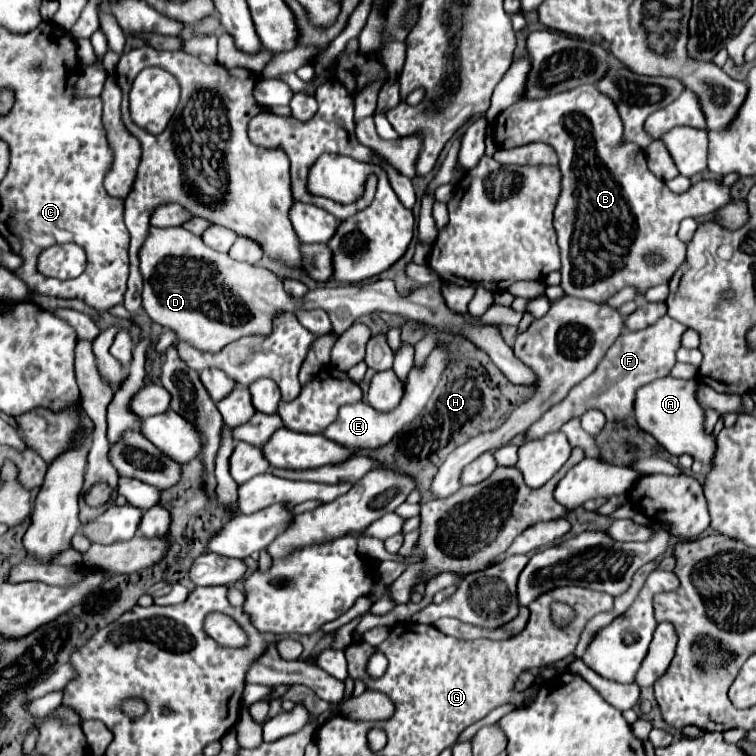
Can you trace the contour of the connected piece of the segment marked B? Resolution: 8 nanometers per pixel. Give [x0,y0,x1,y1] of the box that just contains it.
[496,86,730,304]

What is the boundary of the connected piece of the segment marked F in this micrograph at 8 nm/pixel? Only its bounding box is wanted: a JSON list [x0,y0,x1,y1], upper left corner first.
[526,316,688,440]

